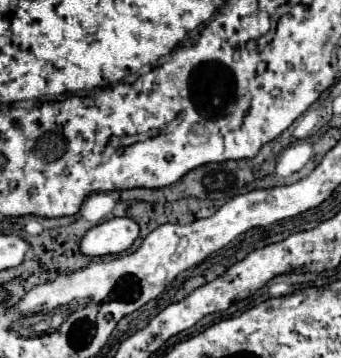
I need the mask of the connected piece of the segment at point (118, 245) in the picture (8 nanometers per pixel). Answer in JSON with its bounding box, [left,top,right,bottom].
[81,217,139,257]

